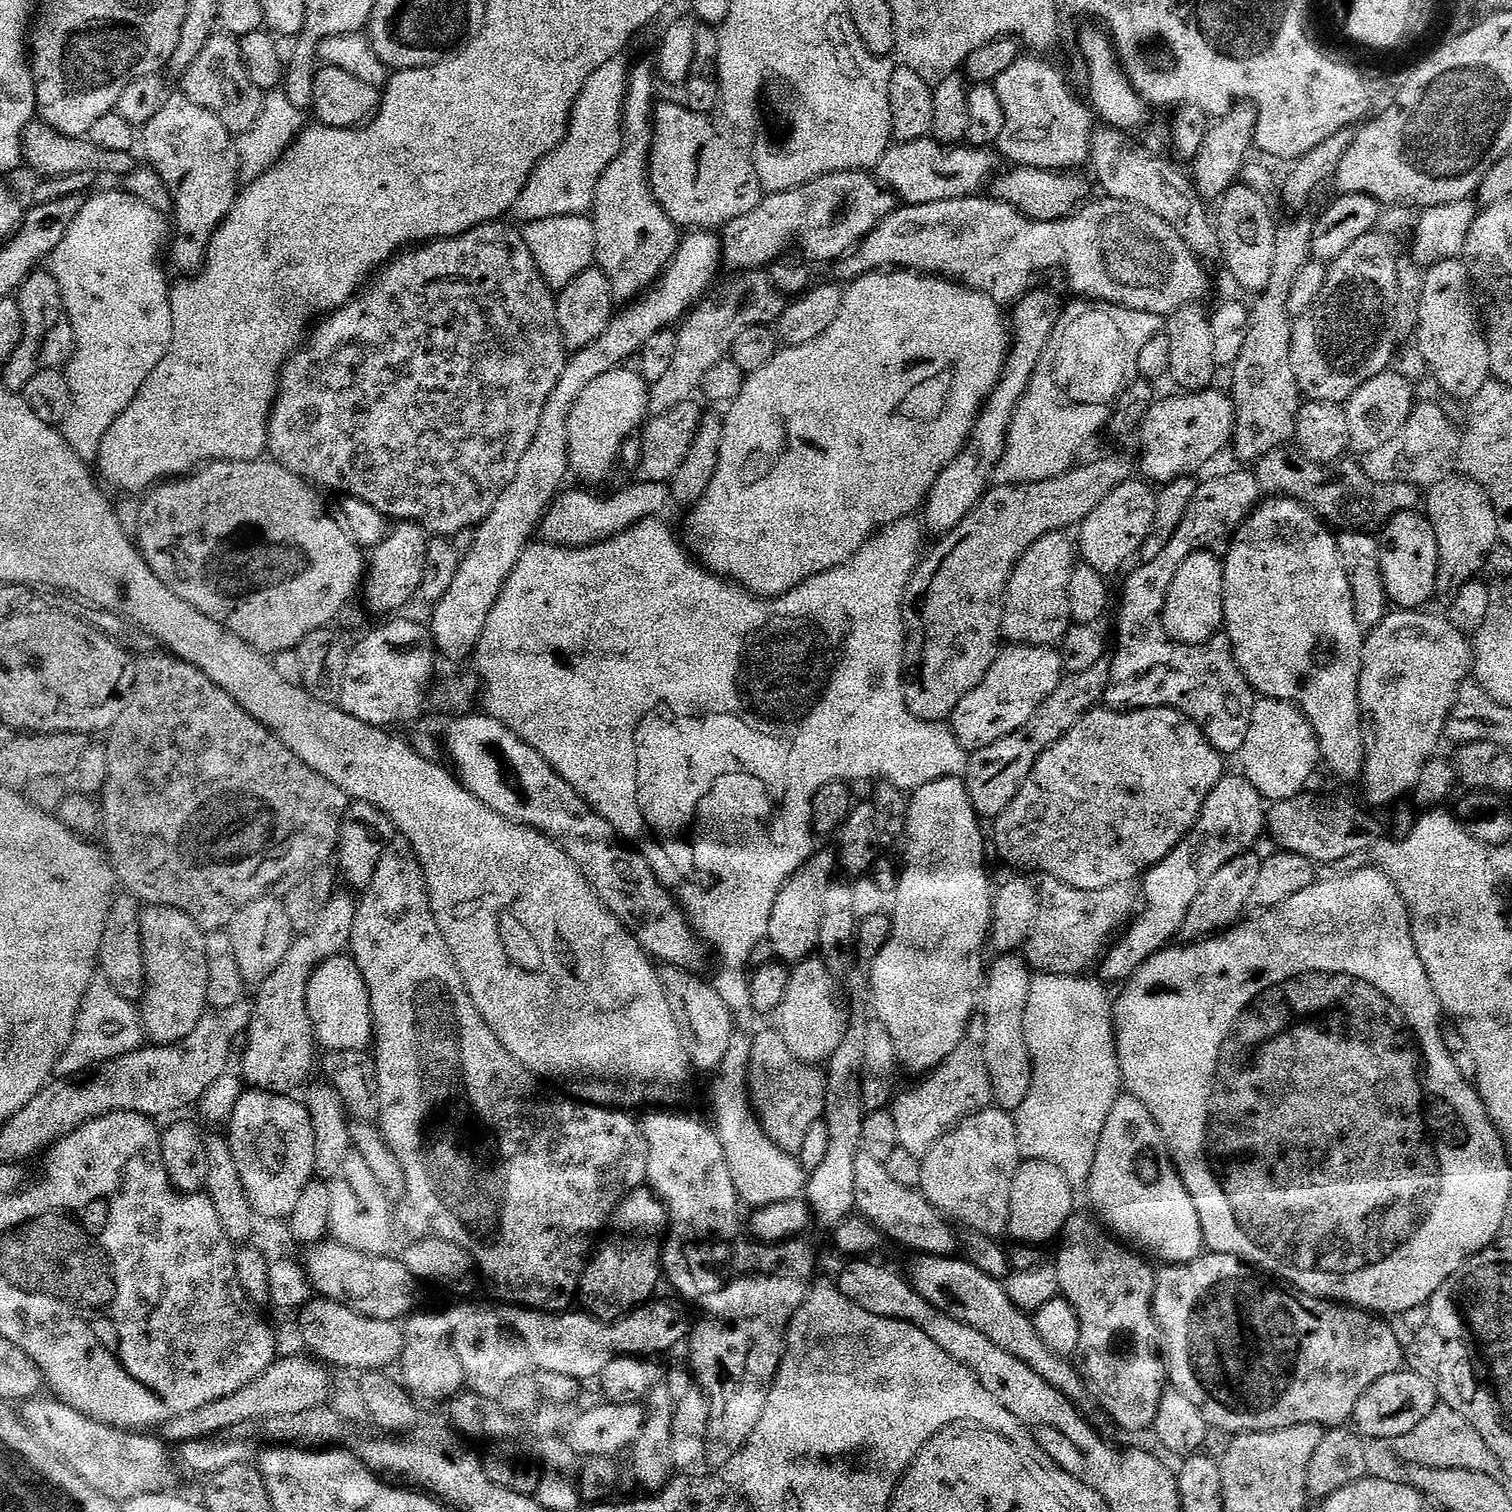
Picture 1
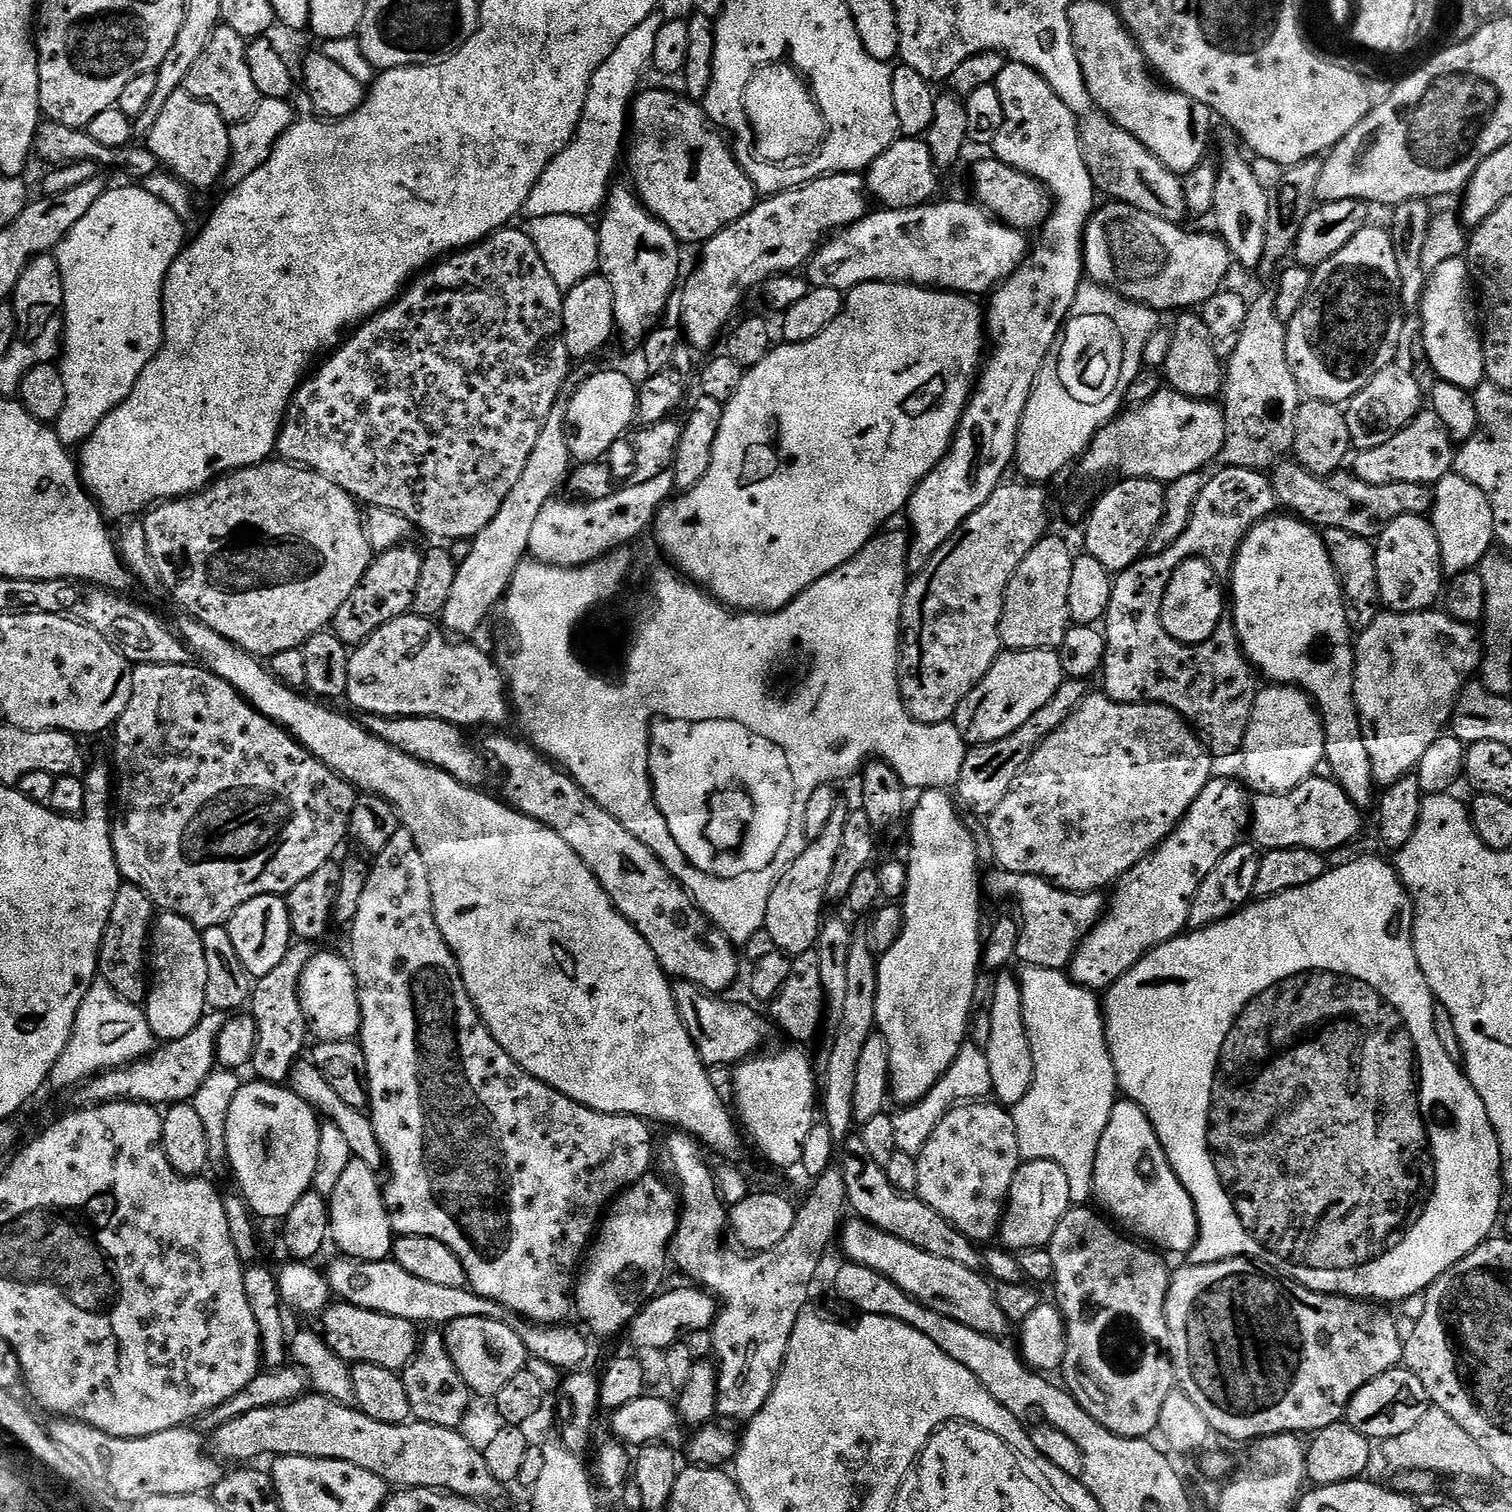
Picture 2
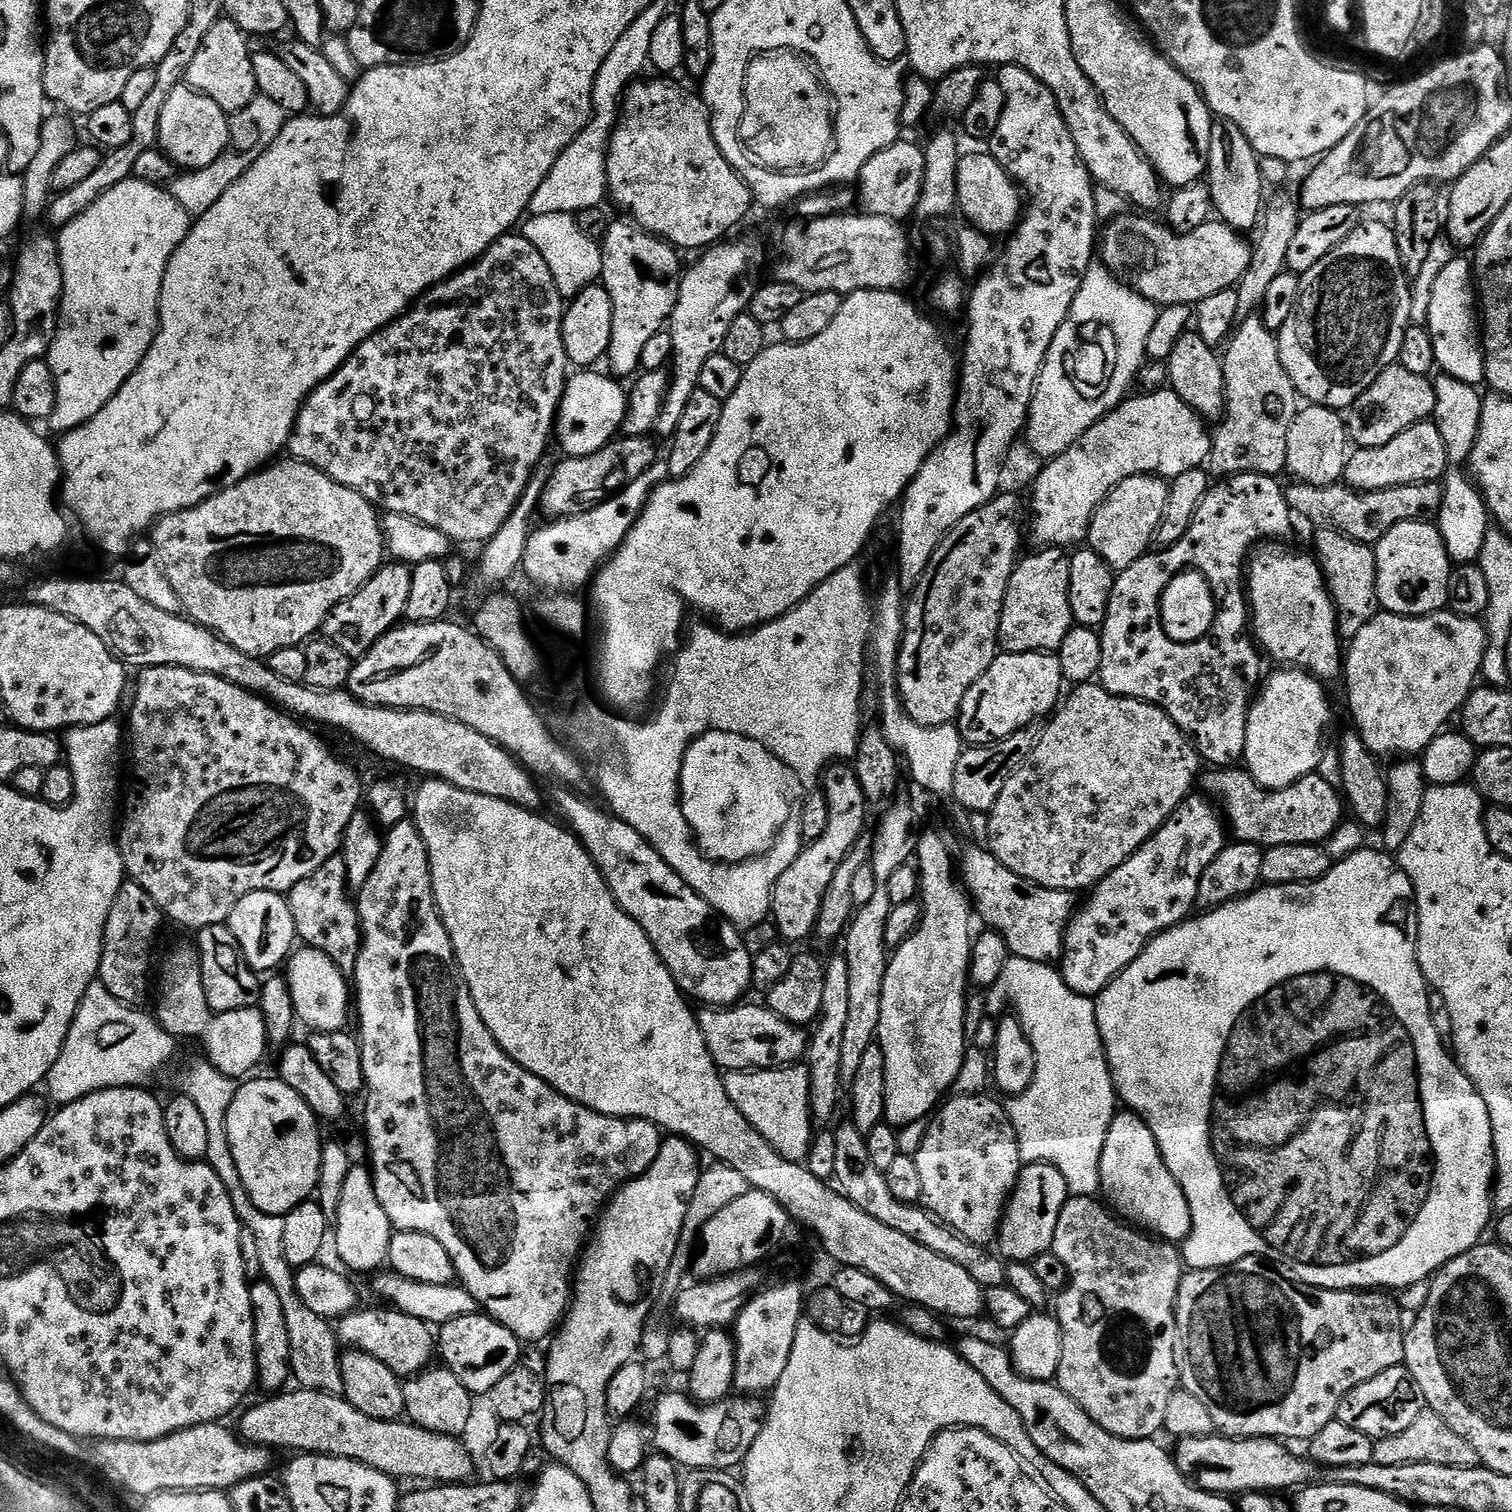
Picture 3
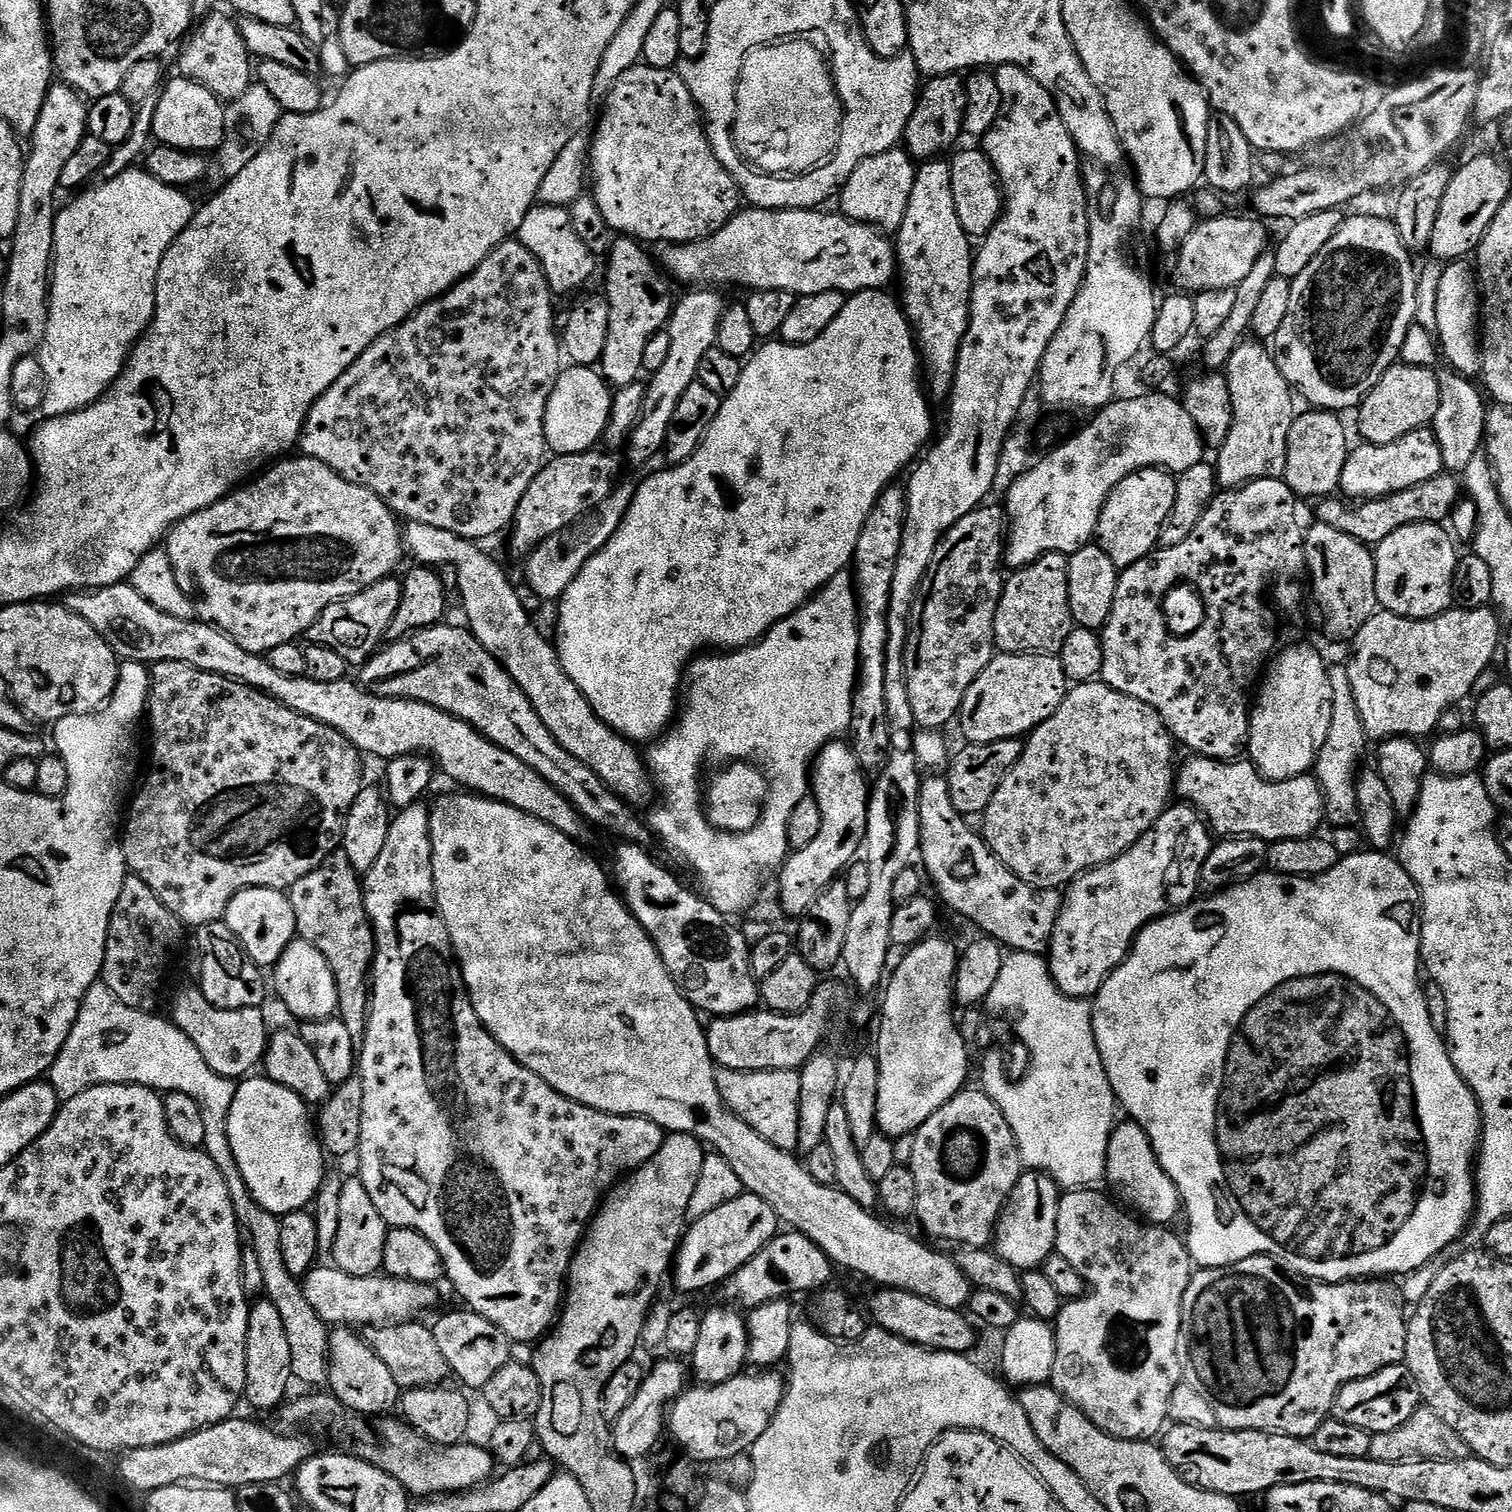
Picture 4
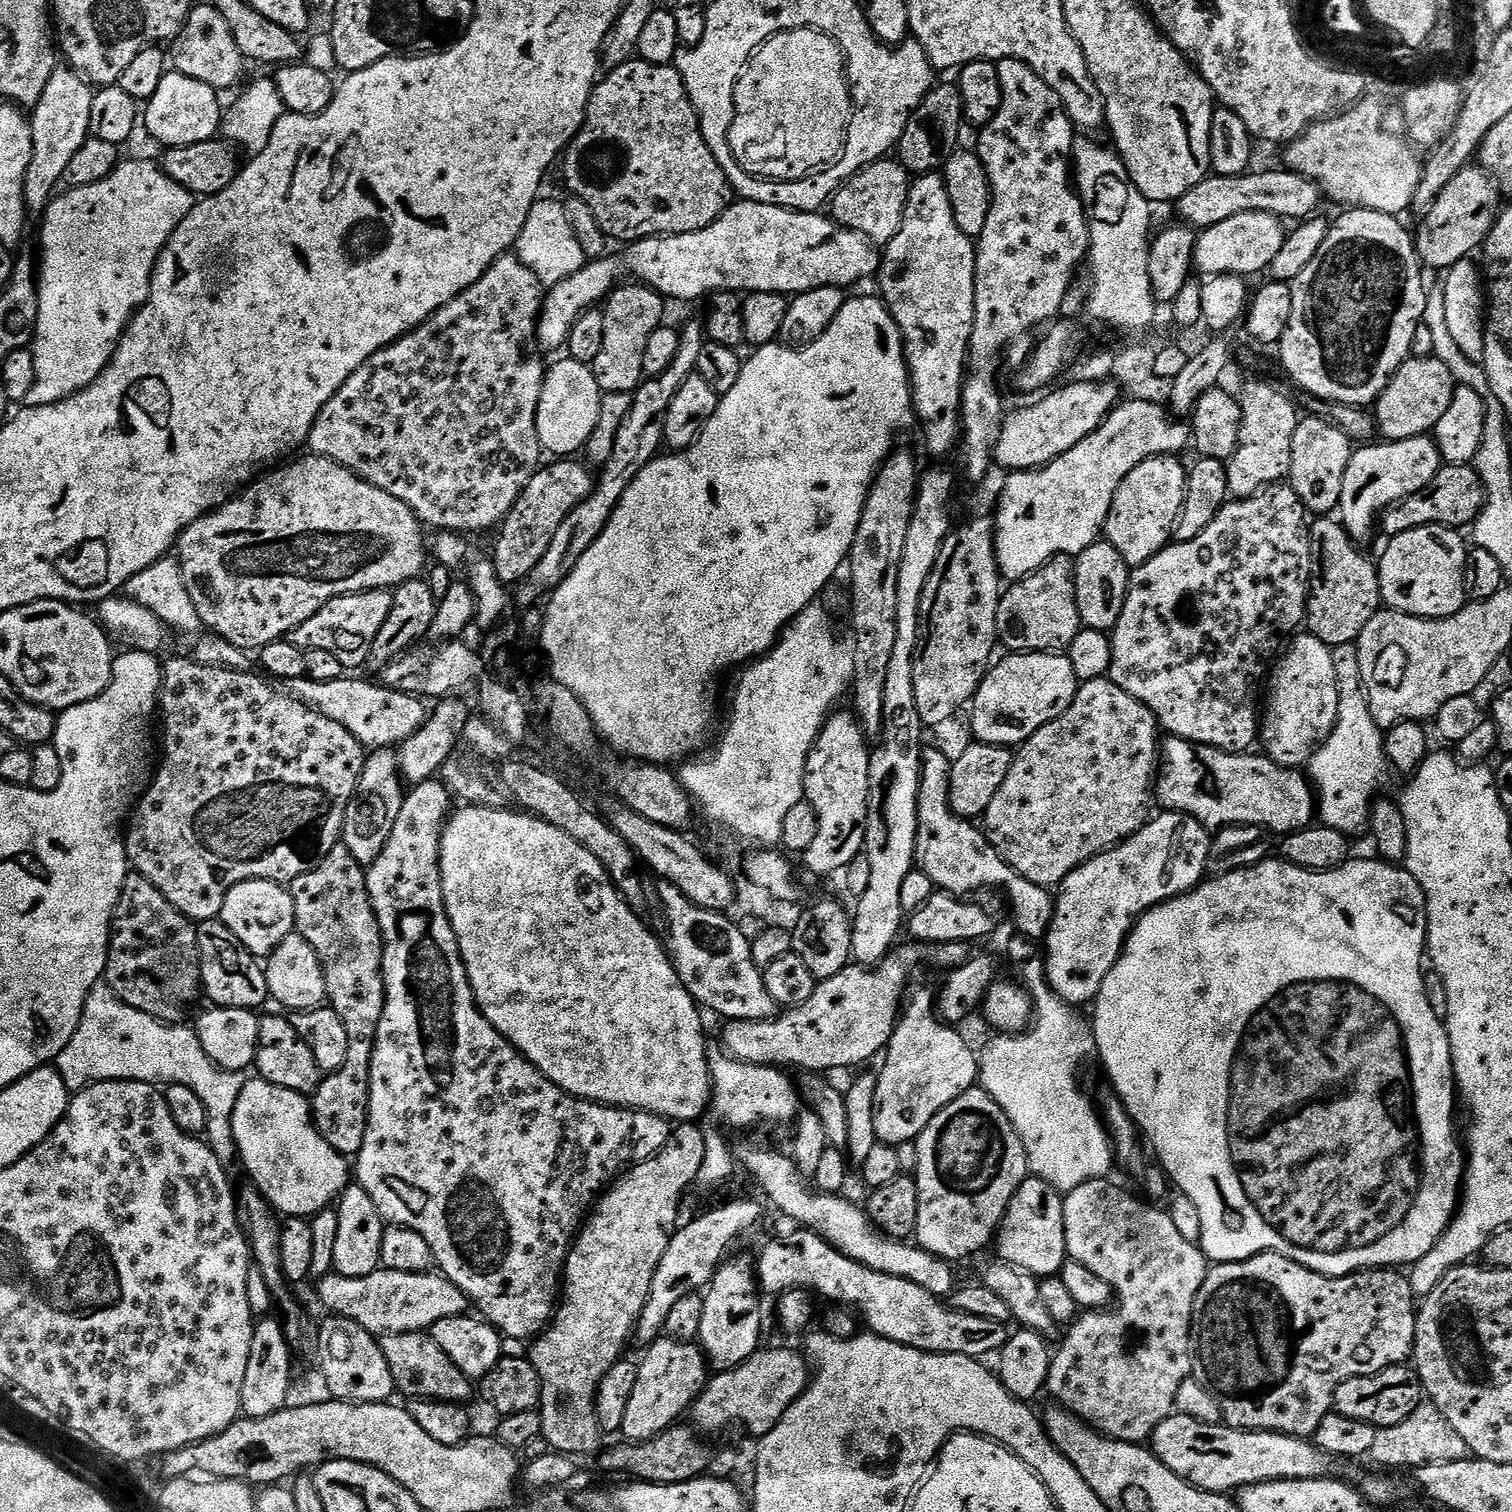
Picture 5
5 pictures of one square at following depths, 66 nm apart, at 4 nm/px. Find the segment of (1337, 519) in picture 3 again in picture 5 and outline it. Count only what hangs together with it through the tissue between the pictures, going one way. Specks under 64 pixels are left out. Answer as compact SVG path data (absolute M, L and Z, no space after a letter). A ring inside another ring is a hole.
M1445 463L1430 478L1430 482L1418 494L1407 496L1399 504L1393 504L1383 512L1379 521L1379 531L1391 538L1398 534L1406 534L1406 530L1414 530L1422 526L1440 524L1443 528L1464 530L1475 521L1476 516L1484 509L1484 487L1475 467L1467 464Z

